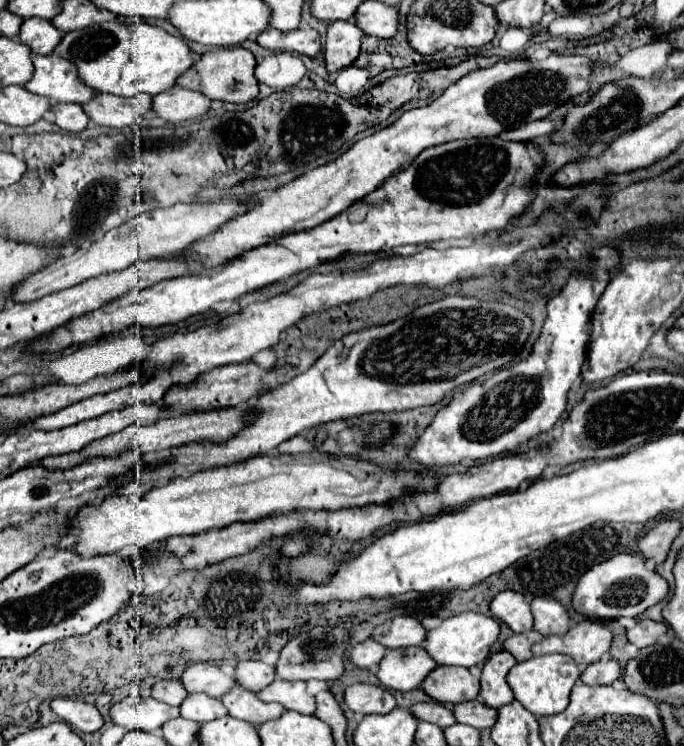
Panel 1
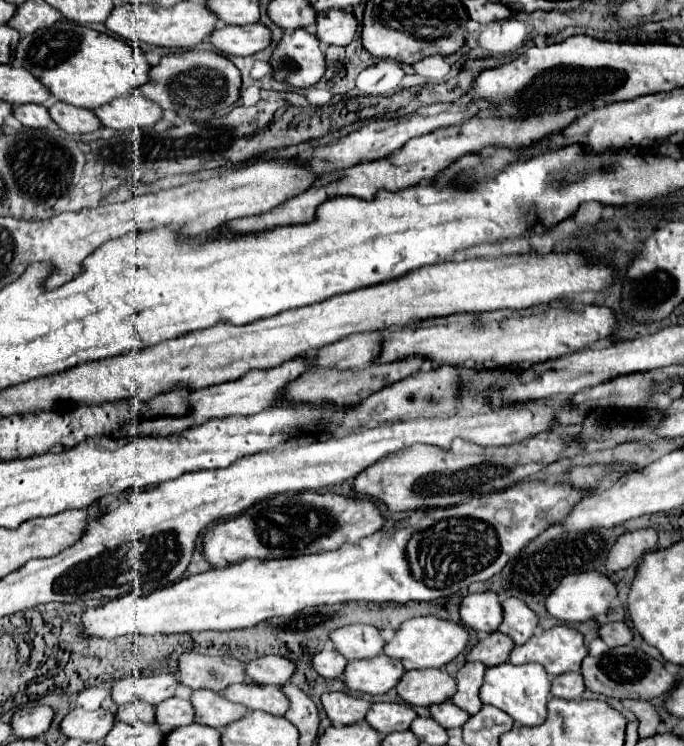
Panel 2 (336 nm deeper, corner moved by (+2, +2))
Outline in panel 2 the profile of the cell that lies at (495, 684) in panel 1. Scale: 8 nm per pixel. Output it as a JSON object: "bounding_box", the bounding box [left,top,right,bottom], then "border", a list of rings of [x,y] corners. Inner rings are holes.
{"bounding_box":[452,661,486,715],"border":[[[468,661],[456,675],[458,681],[458,691],[452,697],[452,703],[468,711],[470,715],[478,713],[482,709],[482,701],[478,697],[478,691],[482,687],[486,673],[486,665],[480,661]]]}

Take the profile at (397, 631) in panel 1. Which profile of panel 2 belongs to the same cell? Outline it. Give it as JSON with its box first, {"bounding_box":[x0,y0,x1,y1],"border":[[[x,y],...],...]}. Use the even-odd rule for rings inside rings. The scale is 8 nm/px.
{"bounding_box":[330,625,386,659],"border":[[[348,625],[332,631],[330,635],[334,647],[348,659],[370,659],[382,653],[386,641],[380,631],[372,625]]]}

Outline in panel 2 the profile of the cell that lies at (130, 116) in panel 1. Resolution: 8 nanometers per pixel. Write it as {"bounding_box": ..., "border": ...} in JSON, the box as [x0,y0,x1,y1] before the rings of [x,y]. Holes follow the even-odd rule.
{"bounding_box":[50,101,102,133],"border":[[[64,101],[54,103],[50,107],[50,115],[60,125],[60,129],[64,129],[66,133],[90,133],[102,127],[92,109],[74,107]]]}

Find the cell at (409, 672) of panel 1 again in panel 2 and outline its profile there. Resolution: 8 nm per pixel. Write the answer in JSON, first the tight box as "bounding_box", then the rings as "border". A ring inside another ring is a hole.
{"bounding_box":[344,655,404,695],"border":[[[378,655],[374,659],[350,661],[344,671],[344,681],[352,691],[382,695],[394,689],[402,679],[402,675],[404,667],[398,659],[392,659],[388,655]]]}

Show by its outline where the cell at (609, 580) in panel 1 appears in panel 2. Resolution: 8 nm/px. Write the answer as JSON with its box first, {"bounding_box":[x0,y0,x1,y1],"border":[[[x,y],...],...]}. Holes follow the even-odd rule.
{"bounding_box":[546,569,618,623],"border":[[[596,569],[582,571],[570,577],[564,577],[560,585],[548,595],[546,599],[546,609],[552,617],[564,621],[564,623],[576,623],[576,621],[588,621],[594,619],[596,615],[608,613],[612,601],[618,597],[618,589],[612,583],[612,579]]]}

